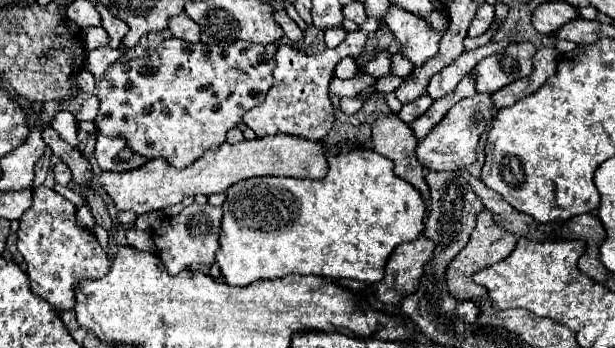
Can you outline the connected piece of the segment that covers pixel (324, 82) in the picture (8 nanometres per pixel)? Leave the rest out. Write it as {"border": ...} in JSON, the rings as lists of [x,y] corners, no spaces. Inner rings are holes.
{"border":[[[368,18],[362,24],[360,32],[348,32],[348,36],[344,38],[344,42],[338,44],[338,48],[324,50],[320,54],[304,54],[302,50],[284,44],[278,46],[278,52],[274,56],[274,86],[270,88],[266,100],[260,106],[254,106],[246,112],[246,116],[242,118],[246,126],[252,128],[258,138],[274,134],[294,134],[308,140],[322,140],[336,120],[336,108],[332,106],[332,100],[328,96],[328,86],[334,78],[334,68],[342,58],[360,54],[366,44],[366,32],[374,32],[378,30],[378,26],[380,22],[376,18]]]}

